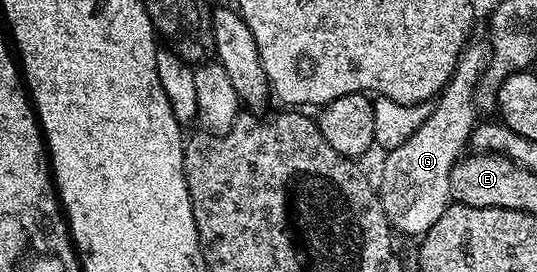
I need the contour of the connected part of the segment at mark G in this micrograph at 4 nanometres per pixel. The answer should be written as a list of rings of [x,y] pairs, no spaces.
[[[469,41],[458,56],[452,81],[440,91],[434,102],[436,107],[431,107],[425,122],[405,143],[383,155],[384,167],[380,170],[378,193],[393,231],[423,236],[450,204],[450,172],[465,153],[472,131],[478,125],[475,89],[480,85],[480,78],[490,57],[489,47],[480,42]]]

